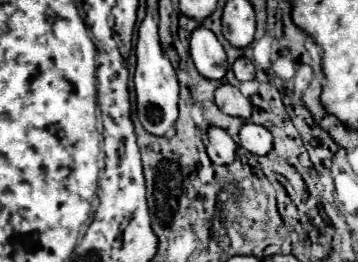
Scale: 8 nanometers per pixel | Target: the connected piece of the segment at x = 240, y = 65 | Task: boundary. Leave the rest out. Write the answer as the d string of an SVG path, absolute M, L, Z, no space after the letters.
M238 57L232 65L232 71L238 81L248 81L254 79L254 63L248 57Z

